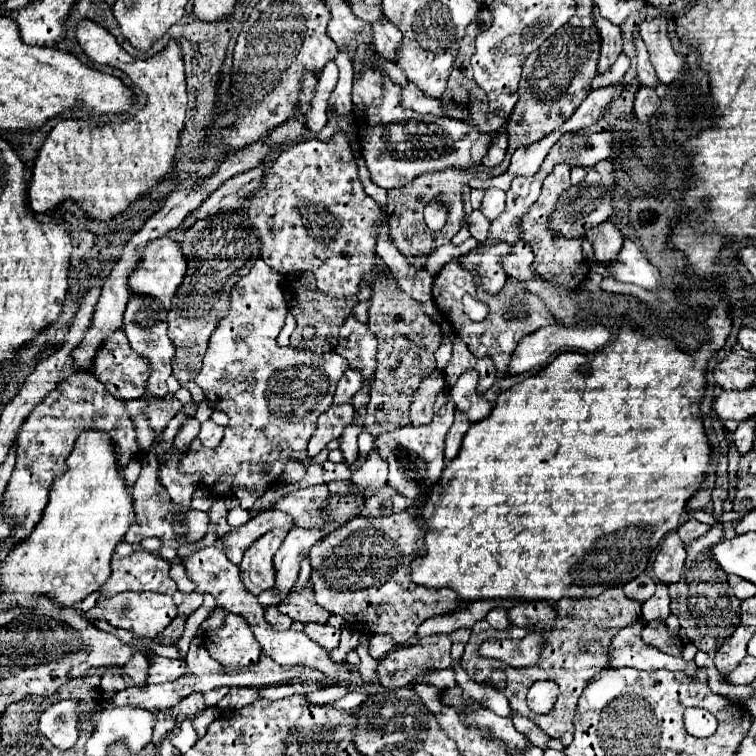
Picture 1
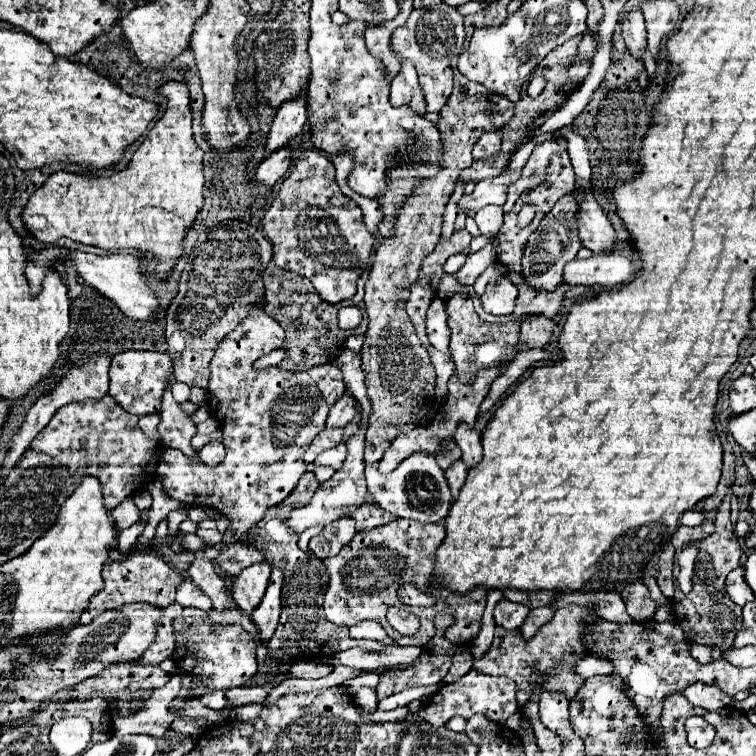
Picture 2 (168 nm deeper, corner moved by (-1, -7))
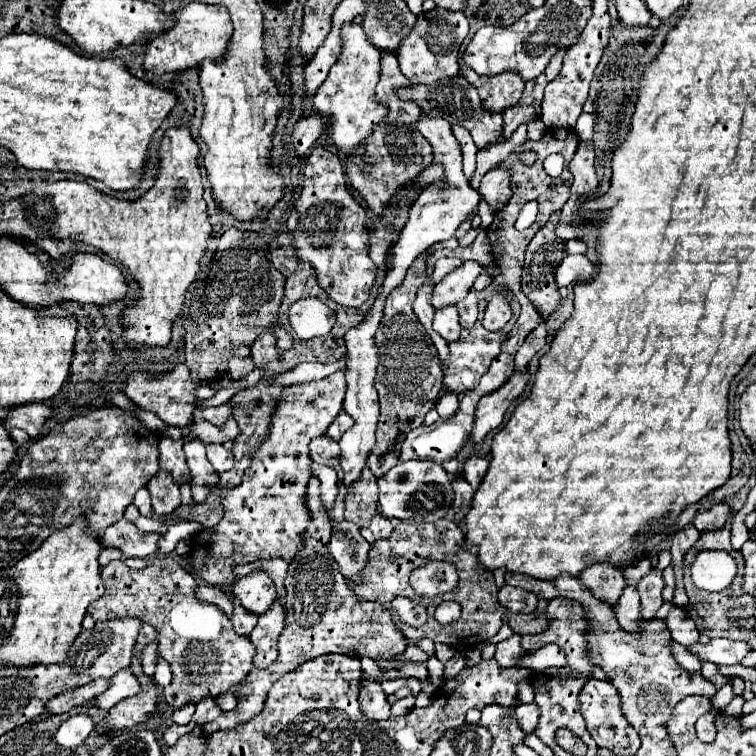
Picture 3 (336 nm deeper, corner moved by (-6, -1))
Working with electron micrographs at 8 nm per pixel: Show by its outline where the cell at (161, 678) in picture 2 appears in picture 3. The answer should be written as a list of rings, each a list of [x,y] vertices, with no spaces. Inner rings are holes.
[[[120,670],[110,680],[110,686],[106,688],[106,692],[102,692],[94,698],[94,706],[102,708],[102,710],[110,710],[120,700],[132,698],[134,694],[138,694],[138,690],[140,690],[140,682],[136,680],[136,676],[130,670]]]

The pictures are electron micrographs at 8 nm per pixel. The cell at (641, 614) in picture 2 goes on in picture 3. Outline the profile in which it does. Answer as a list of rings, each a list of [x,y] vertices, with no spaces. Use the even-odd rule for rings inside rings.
[[[654,568],[650,574],[646,574],[640,584],[636,586],[638,594],[640,594],[640,612],[646,620],[652,620],[658,612],[658,608],[662,606],[662,588],[664,588],[664,578],[662,578],[662,570]]]

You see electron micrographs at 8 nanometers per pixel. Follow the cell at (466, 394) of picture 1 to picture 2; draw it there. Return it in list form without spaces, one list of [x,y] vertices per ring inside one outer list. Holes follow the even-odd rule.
[[[461,424],[461,426],[457,426],[455,442],[459,444],[459,448],[463,452],[463,460],[465,460],[467,468],[475,466],[481,460],[483,450],[481,450],[481,432],[479,430],[469,428],[469,424]]]

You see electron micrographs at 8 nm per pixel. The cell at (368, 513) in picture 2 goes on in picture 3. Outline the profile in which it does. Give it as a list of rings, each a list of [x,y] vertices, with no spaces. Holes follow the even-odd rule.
[[[376,514],[376,516],[372,518],[372,522],[370,522],[370,526],[362,530],[362,536],[364,536],[364,540],[366,540],[368,544],[374,544],[376,540],[390,538],[392,530],[394,530],[392,520],[390,520],[390,518],[384,518],[384,516],[380,516],[380,514]]]

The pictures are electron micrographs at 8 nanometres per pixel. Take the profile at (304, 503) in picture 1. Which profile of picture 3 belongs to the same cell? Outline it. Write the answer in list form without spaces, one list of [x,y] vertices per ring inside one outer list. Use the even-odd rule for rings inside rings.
[[[348,520],[334,524],[328,550],[330,550],[330,554],[334,556],[334,560],[338,562],[340,572],[342,572],[348,580],[360,582],[362,568],[364,568],[364,564],[366,564],[370,544],[360,536],[358,526],[354,526],[354,524],[348,522]]]

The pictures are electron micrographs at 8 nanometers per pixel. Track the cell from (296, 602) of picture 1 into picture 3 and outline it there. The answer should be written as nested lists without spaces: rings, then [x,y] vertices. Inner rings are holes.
[[[310,478],[306,502],[312,522],[310,528],[304,532],[302,550],[288,566],[288,576],[284,582],[288,590],[286,626],[278,640],[278,648],[280,648],[278,660],[266,670],[258,670],[258,668],[250,670],[246,680],[240,686],[236,686],[232,692],[238,700],[238,706],[230,712],[220,714],[216,720],[208,722],[204,726],[206,734],[214,734],[218,730],[230,730],[242,722],[250,722],[254,716],[262,712],[266,694],[272,688],[272,684],[286,672],[296,670],[302,662],[314,660],[322,654],[338,652],[358,658],[368,656],[380,666],[380,670],[390,670],[394,668],[392,660],[404,654],[404,650],[408,648],[404,634],[398,630],[388,610],[382,610],[382,606],[378,606],[376,602],[358,602],[358,598],[354,598],[354,590],[348,590],[346,578],[340,574],[338,564],[334,562],[332,554],[326,548],[330,542],[332,524],[320,500],[320,482],[316,478]]]

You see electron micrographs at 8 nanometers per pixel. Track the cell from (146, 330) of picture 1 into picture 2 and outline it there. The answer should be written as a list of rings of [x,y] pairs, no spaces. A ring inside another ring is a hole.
[[[169,386],[163,394],[159,416],[161,416],[161,422],[159,422],[157,430],[161,434],[161,444],[171,446],[171,448],[179,448],[185,456],[195,458],[197,452],[191,448],[191,438],[195,436],[195,424],[179,408],[179,404],[173,400]]]

